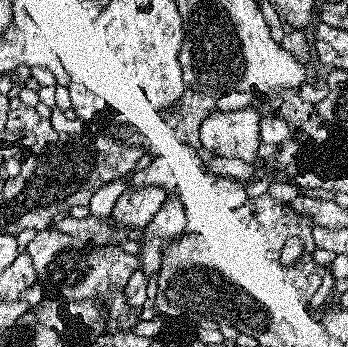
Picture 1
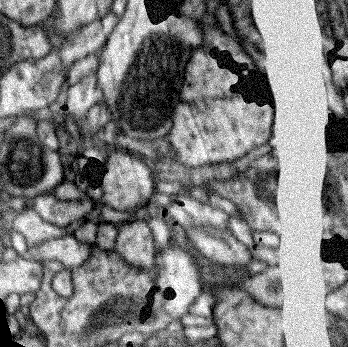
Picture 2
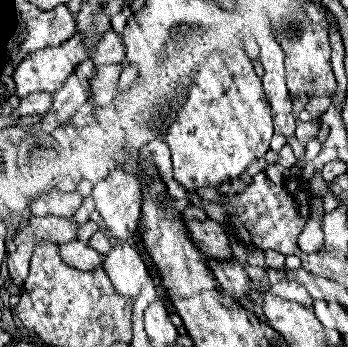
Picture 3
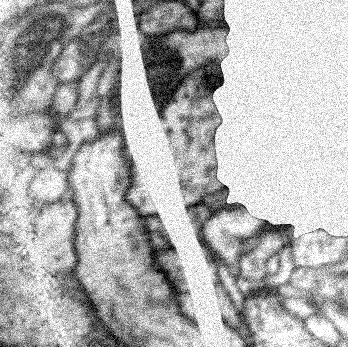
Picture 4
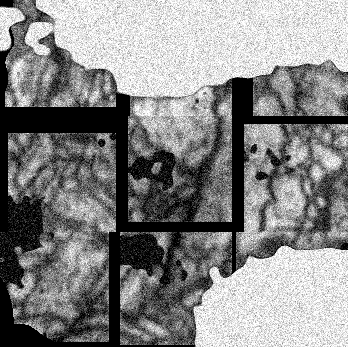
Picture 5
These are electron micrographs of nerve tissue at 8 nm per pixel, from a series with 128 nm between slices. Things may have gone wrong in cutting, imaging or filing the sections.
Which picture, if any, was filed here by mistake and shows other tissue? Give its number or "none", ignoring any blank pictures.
none

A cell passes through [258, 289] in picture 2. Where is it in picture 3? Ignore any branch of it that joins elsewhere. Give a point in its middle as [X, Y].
[292, 291]

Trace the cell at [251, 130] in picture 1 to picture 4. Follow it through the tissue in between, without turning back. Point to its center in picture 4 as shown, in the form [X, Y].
[57, 220]

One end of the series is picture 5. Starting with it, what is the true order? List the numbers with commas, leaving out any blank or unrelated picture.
5, 4, 3, 2, 1

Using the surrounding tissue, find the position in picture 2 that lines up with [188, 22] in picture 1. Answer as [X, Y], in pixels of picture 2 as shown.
[171, 66]

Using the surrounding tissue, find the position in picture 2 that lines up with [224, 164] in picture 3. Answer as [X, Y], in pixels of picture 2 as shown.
[229, 157]

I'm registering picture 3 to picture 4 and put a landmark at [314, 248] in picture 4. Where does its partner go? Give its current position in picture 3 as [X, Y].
[323, 247]

